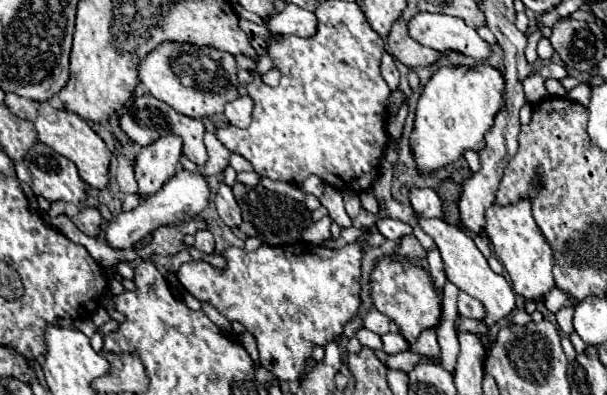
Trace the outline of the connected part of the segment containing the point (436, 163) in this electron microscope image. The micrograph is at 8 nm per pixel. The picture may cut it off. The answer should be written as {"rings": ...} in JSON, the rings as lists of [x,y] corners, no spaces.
{"rings":[[[443,66],[425,84],[417,102],[415,130],[411,134],[411,150],[421,172],[433,172],[455,162],[465,150],[479,152],[485,146],[485,134],[493,128],[495,114],[505,106],[505,76],[493,66],[485,66],[485,72],[475,72],[467,66]]]}

